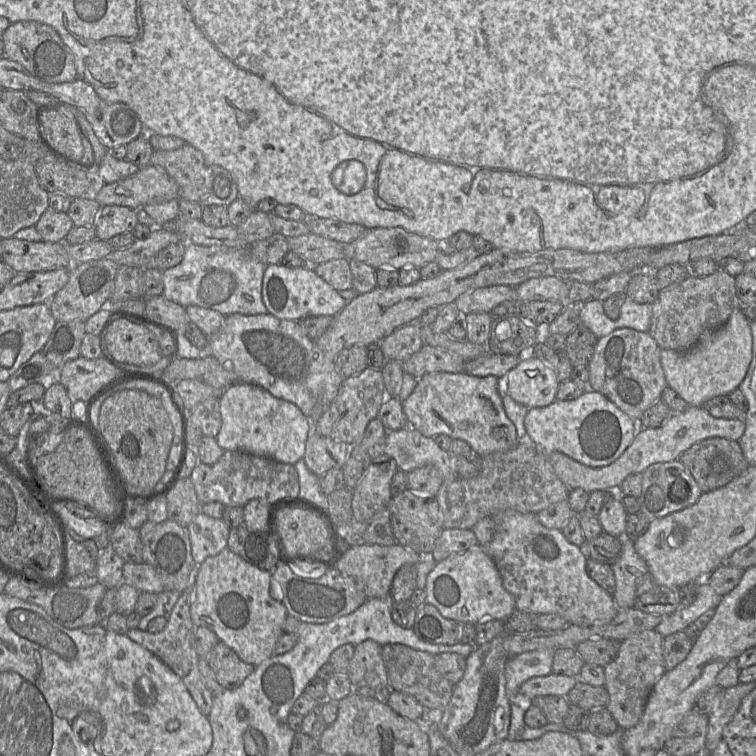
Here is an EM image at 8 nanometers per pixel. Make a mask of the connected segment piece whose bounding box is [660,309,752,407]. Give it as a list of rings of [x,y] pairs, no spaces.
[[[736,309],[728,321],[703,334],[697,344],[687,351],[660,350],[660,361],[669,387],[689,406],[701,407],[716,396],[728,396],[744,380],[752,360],[752,333],[750,323]]]

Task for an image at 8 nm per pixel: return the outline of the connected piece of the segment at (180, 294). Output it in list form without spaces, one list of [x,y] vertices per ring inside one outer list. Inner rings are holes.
[[[187,242],[185,246],[185,253],[183,256],[183,259],[181,262],[173,267],[167,268],[163,271],[163,284],[164,284],[164,289],[163,289],[163,296],[175,303],[180,304],[183,307],[187,307],[189,305],[196,305],[200,306],[206,309],[211,309],[214,310],[224,317],[231,315],[231,314],[242,314],[242,315],[259,315],[259,314],[266,314],[267,309],[263,303],[262,300],[262,281],[263,281],[263,274],[264,270],[267,265],[264,263],[258,261],[256,258],[254,258],[250,253],[249,249],[234,249],[234,248],[229,248],[229,247],[221,247],[221,246],[203,246],[203,245],[198,245],[194,243]]]

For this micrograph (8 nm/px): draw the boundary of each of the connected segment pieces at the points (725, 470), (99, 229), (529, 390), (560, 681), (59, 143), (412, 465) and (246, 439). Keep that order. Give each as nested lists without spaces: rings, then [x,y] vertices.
[[[719,437],[692,445],[678,460],[690,471],[702,493],[725,486],[750,467],[738,441]]]
[[[105,205],[101,207],[97,215],[94,229],[98,239],[109,241],[118,234],[132,232],[138,223],[137,209]]]
[[[531,354],[522,357],[501,381],[503,391],[528,409],[546,407],[556,400],[559,381],[555,371]]]
[[[550,674],[526,680],[519,688],[519,693],[528,701],[539,696],[563,696],[579,681],[578,677]]]
[[[40,108],[38,123],[41,137],[58,151],[81,159],[84,154],[81,137],[87,137],[84,136],[72,110]]]
[[[410,426],[388,431],[382,452],[390,455],[398,468],[406,473],[429,465],[435,467],[445,481],[463,479],[459,477],[457,457]]]
[[[238,382],[228,386],[219,398],[221,428],[216,441],[224,451],[243,451],[295,465],[304,459],[311,422],[315,423],[328,406],[317,403],[313,416],[307,418],[295,404],[272,396],[259,386]]]

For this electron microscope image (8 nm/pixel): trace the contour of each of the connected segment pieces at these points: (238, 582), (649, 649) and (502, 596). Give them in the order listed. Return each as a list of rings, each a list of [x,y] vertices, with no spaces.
[[[225,548],[219,554],[207,557],[197,567],[191,619],[195,626],[213,630],[243,662],[256,667],[274,655],[275,645],[284,633],[288,617],[286,607],[278,600],[279,590],[271,587],[270,571],[259,569]]]
[[[654,629],[632,634],[620,642],[617,656],[604,667],[604,687],[609,694],[606,709],[621,729],[632,728],[638,724],[651,690],[667,671],[663,642],[664,636]]]
[[[480,545],[439,561],[427,576],[425,590],[427,603],[434,605],[445,618],[462,623],[504,621],[517,609],[514,596],[504,588],[496,564]]]

